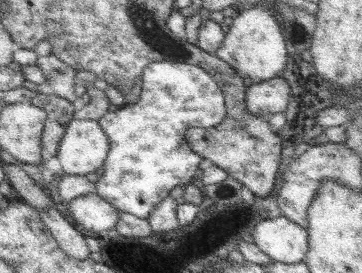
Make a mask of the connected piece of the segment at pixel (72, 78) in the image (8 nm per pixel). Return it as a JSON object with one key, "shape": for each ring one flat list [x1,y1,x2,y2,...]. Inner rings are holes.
{"shape":[[53,54,49,56,37,56,36,65,41,69,46,83,44,88,47,92,62,97,75,105,79,105,79,99,75,95,74,86,78,83,76,71,69,65,60,61]]}

